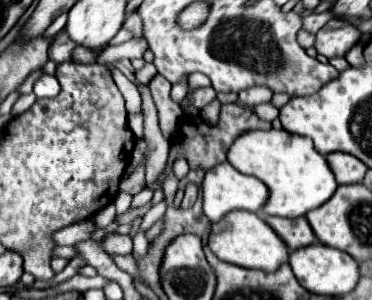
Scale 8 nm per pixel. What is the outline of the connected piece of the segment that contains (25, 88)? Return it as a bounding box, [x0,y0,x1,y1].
[17,68,43,94]

